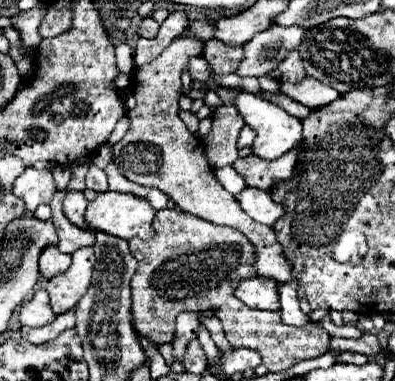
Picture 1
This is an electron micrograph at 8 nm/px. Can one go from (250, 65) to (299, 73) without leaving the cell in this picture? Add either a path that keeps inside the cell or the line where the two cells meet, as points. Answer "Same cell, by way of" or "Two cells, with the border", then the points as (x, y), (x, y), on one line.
Two cells, with the border (268, 76), (271, 72), (277, 70), (279, 64), (283, 63), (283, 60), (286, 60), (286, 57), (288, 56), (289, 52), (298, 49)

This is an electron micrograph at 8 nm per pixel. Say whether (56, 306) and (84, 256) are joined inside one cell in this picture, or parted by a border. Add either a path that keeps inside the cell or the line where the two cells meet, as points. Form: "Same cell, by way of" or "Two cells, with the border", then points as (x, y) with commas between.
Same cell, by way of (66, 301), (80, 267)

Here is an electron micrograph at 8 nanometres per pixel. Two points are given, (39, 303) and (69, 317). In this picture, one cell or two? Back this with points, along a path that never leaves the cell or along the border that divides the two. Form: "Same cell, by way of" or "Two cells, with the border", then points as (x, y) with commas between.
Two cells, with the border (20, 327), (41, 327), (51, 322), (51, 320), (53, 320), (53, 318), (55, 318), (56, 315)

